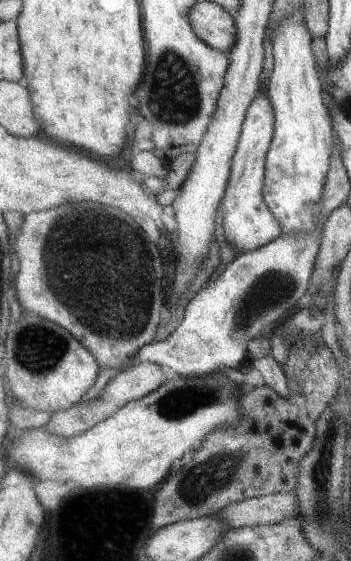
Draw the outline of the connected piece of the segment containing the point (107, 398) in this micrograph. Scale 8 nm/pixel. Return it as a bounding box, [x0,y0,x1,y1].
[46,362,171,439]

